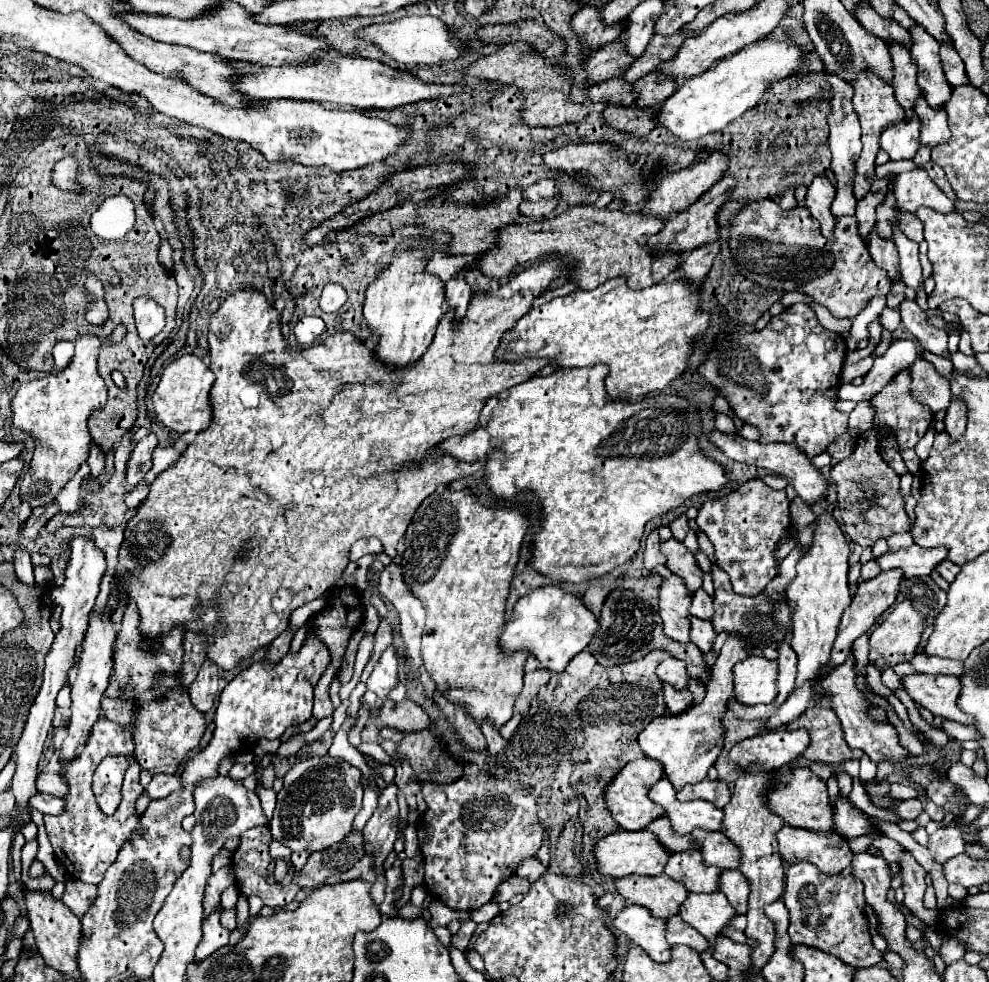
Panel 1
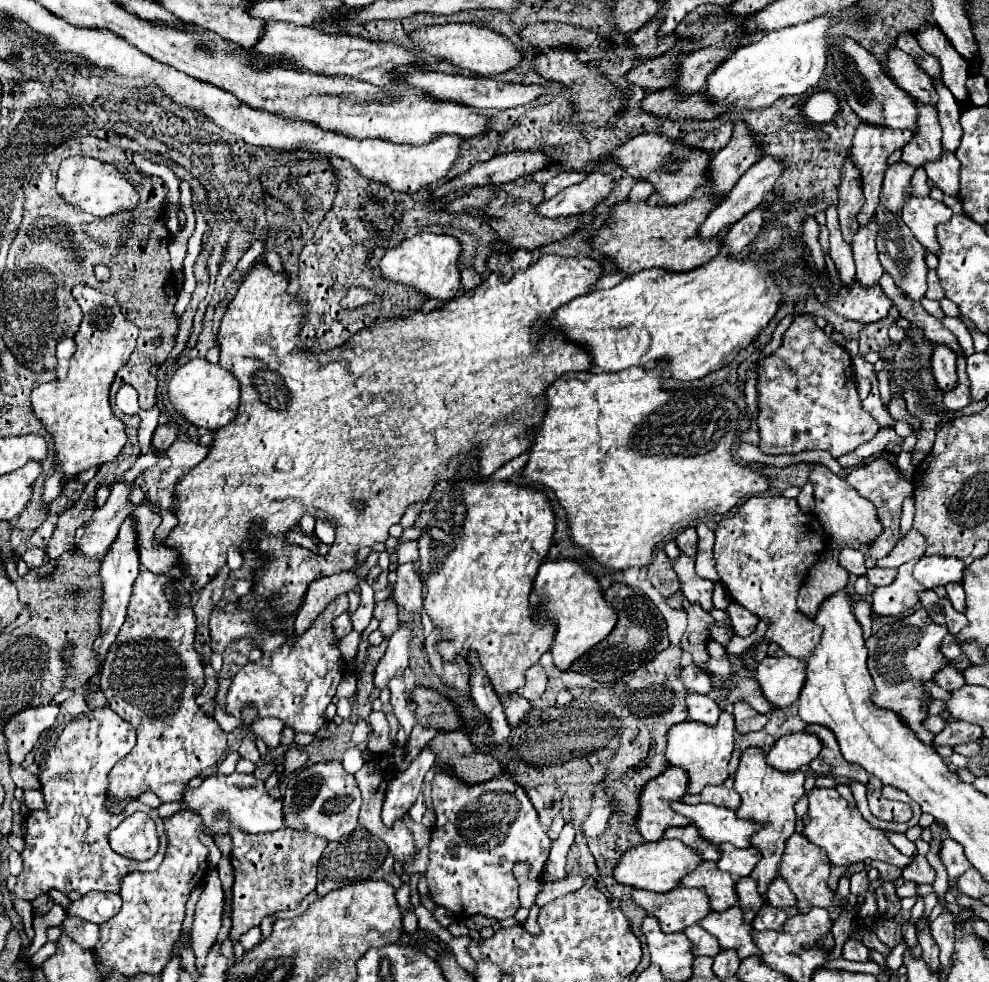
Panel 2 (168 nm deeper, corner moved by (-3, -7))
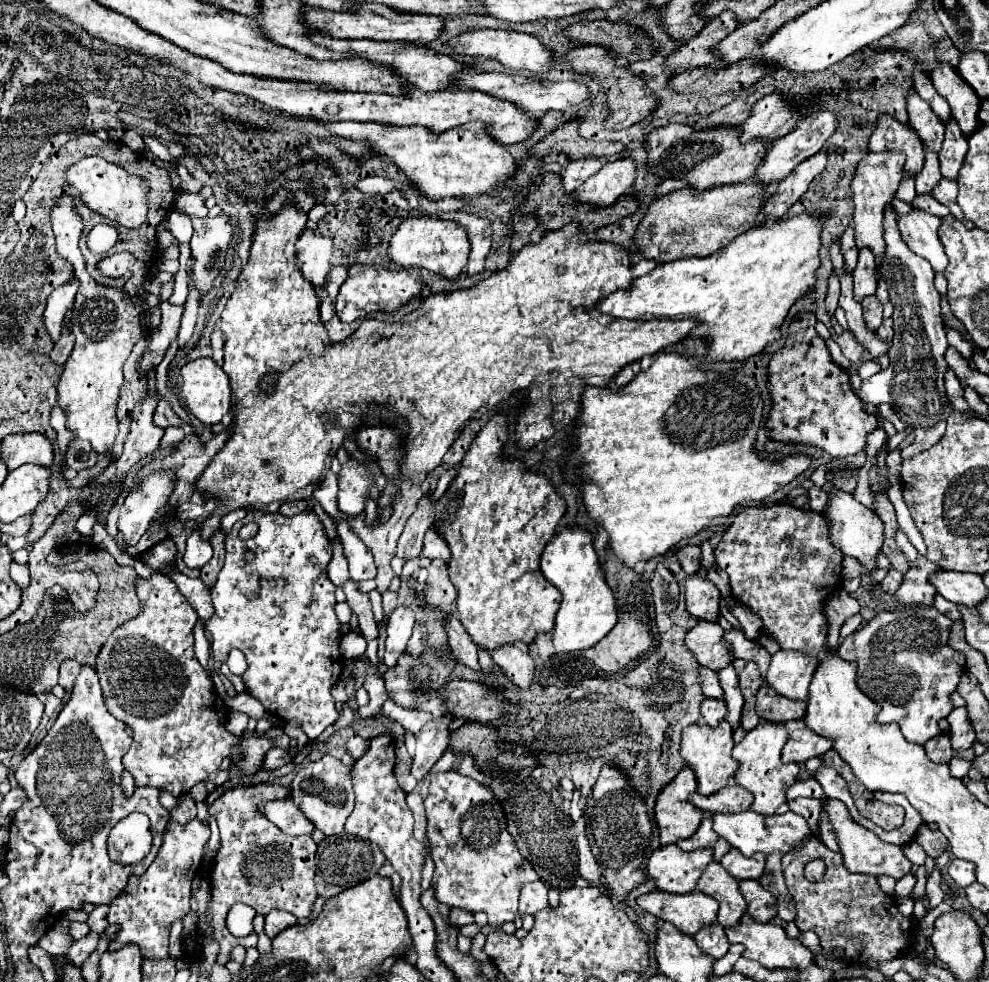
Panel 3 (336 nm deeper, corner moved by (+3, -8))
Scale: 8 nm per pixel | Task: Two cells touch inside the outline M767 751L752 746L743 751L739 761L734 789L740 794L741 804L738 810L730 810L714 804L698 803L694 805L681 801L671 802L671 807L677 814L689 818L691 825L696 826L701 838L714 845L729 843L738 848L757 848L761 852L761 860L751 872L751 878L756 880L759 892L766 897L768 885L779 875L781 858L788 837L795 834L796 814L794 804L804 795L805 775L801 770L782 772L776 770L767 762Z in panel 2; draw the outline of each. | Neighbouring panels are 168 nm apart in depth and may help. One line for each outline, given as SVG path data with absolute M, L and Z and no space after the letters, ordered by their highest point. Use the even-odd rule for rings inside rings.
M752 746L743 751L739 761L736 778L734 778L734 789L740 794L741 804L736 811L739 818L751 819L761 822L762 827L757 834L752 836L751 847L761 852L761 860L751 872L751 878L756 880L759 892L766 897L768 885L774 877L779 875L781 858L785 850L788 837L795 834L796 814L794 804L804 795L805 775L801 770L782 772L776 770L767 762L767 751Z
M675 801L671 807L677 814L689 818L701 838L714 845L729 843L742 849L751 847L752 836L762 827L761 822L739 818L735 810L714 804L690 805Z

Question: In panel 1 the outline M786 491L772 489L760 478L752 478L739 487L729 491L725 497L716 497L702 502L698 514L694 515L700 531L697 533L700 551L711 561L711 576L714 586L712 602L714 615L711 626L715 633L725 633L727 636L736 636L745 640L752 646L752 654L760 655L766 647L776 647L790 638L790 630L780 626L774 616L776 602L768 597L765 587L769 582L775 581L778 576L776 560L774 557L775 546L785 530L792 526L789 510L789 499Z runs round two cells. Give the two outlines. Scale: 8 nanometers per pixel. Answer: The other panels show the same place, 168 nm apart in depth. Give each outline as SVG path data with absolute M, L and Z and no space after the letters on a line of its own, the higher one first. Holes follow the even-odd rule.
M752 478L729 491L725 497L702 502L694 515L700 531L707 534L714 546L714 560L729 575L738 595L755 596L778 576L775 546L785 530L792 526L786 491L772 489L760 478Z
M703 531L697 533L700 551L711 561L711 576L714 586L714 595L712 602L714 606L714 615L711 618L711 626L715 633L725 633L727 636L736 636L741 640L745 640L746 644L752 646L752 654L760 655L761 651L766 647L776 647L790 638L790 630L784 626L780 626L774 616L776 602L768 597L768 592L761 591L755 596L738 595L730 582L729 575L726 571L718 567L714 560L714 546L710 542L709 537Z

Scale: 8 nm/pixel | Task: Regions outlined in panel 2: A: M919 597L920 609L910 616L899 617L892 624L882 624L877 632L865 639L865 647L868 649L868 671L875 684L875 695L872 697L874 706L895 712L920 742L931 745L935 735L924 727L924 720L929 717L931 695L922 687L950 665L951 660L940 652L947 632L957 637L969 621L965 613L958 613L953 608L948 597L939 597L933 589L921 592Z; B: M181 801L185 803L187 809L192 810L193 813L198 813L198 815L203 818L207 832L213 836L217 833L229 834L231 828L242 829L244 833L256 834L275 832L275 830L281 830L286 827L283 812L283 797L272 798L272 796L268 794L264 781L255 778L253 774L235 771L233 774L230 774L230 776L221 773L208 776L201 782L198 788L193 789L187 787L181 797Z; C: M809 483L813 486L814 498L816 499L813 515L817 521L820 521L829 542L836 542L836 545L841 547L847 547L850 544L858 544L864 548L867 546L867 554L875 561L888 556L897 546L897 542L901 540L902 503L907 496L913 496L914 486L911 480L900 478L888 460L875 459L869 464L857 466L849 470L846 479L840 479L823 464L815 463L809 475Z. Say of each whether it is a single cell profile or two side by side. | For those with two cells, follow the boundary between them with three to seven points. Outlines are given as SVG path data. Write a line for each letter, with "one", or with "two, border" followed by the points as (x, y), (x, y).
A: two, border (920, 607), (925, 609), (928, 616), (935, 623), (943, 625), (948, 631)
B: one
C: two, border (846, 479), (876, 509), (882, 527), (879, 534), (867, 546)

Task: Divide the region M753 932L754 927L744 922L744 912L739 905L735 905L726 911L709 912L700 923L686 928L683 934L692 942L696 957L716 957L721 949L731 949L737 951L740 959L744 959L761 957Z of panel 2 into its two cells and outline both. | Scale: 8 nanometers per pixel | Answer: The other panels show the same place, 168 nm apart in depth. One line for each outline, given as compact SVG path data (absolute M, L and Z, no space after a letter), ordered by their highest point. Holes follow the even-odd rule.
M739 905L726 911L709 912L701 919L699 926L717 939L721 949L737 951L740 959L761 957L761 951L753 938L754 927L744 922L744 912Z
M699 923L689 926L683 931L688 937L688 941L693 944L693 952L696 957L698 956L710 956L716 957L717 954L721 951L719 942L715 937L712 937L707 931L704 931L704 928L699 926Z

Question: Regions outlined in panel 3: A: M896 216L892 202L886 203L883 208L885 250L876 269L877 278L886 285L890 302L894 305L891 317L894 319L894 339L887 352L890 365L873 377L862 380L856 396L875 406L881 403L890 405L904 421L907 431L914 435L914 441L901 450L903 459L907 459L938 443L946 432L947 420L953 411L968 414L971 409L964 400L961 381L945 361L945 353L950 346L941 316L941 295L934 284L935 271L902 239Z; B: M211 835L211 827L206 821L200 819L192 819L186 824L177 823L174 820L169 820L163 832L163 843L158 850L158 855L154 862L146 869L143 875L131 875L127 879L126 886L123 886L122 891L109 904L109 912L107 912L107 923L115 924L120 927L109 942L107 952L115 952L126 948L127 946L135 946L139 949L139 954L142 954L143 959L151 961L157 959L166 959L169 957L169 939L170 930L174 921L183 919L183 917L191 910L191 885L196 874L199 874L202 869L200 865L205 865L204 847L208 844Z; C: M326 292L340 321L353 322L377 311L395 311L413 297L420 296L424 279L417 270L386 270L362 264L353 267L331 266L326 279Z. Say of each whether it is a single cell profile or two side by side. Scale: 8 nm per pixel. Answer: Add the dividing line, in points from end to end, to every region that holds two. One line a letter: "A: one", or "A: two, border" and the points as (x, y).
A: two, border (947, 367), (943, 377), (944, 389), (954, 410)
B: one
C: two, border (348, 268), (346, 277), (337, 290), (334, 302)

